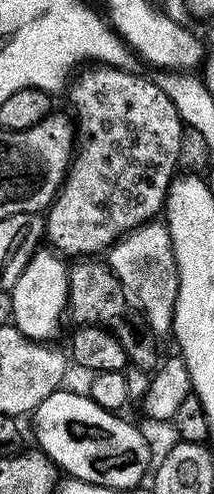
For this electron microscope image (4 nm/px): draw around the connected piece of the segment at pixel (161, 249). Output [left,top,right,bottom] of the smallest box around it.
[105,220,179,335]

